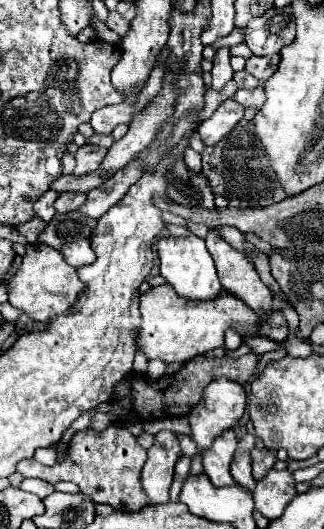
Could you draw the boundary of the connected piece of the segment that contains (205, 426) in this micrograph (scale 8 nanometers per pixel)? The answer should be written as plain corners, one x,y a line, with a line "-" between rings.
219,377
217,381
211,381
205,387
203,399
199,401
197,407
193,407
193,411
189,413
189,425
191,425
191,439
195,441
195,445
205,451
209,449
209,445
215,441
215,437
219,437
223,431
229,431
237,425
237,421
241,419
241,415
245,413
245,391
241,385
237,385
235,381
229,381
225,377

